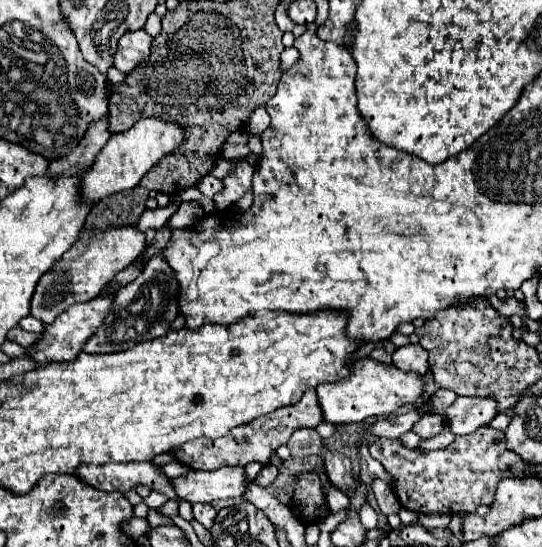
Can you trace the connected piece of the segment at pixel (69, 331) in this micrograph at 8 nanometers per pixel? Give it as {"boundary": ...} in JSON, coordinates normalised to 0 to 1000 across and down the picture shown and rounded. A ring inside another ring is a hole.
{"boundary":[[[212,530],[201,534],[201,537],[183,537],[179,545],[164,548],[161,556],[131,556],[120,570],[113,570],[105,578],[101,592],[90,592],[83,600],[79,622],[72,622],[72,629],[65,633],[65,644],[57,647],[57,654],[68,658],[72,665],[83,665],[83,662],[131,662],[131,658],[138,658],[138,651],[157,633],[157,625],[186,600],[197,570],[205,567],[208,545],[212,545]]]}

